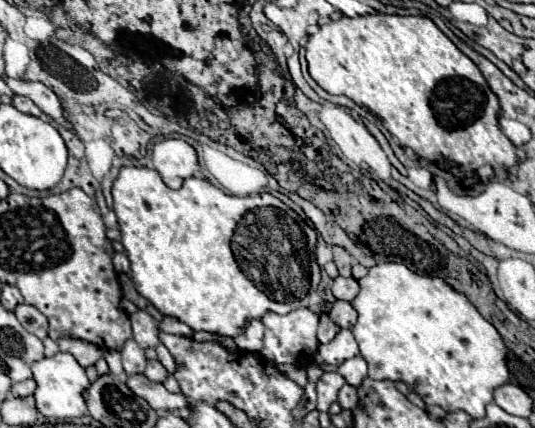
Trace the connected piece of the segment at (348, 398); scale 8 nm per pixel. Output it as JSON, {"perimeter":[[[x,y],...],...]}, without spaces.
{"perimeter":[[[344,384],[340,394],[338,394],[338,402],[344,410],[354,410],[354,406],[358,404],[358,396],[356,396],[356,388],[350,384]]]}

